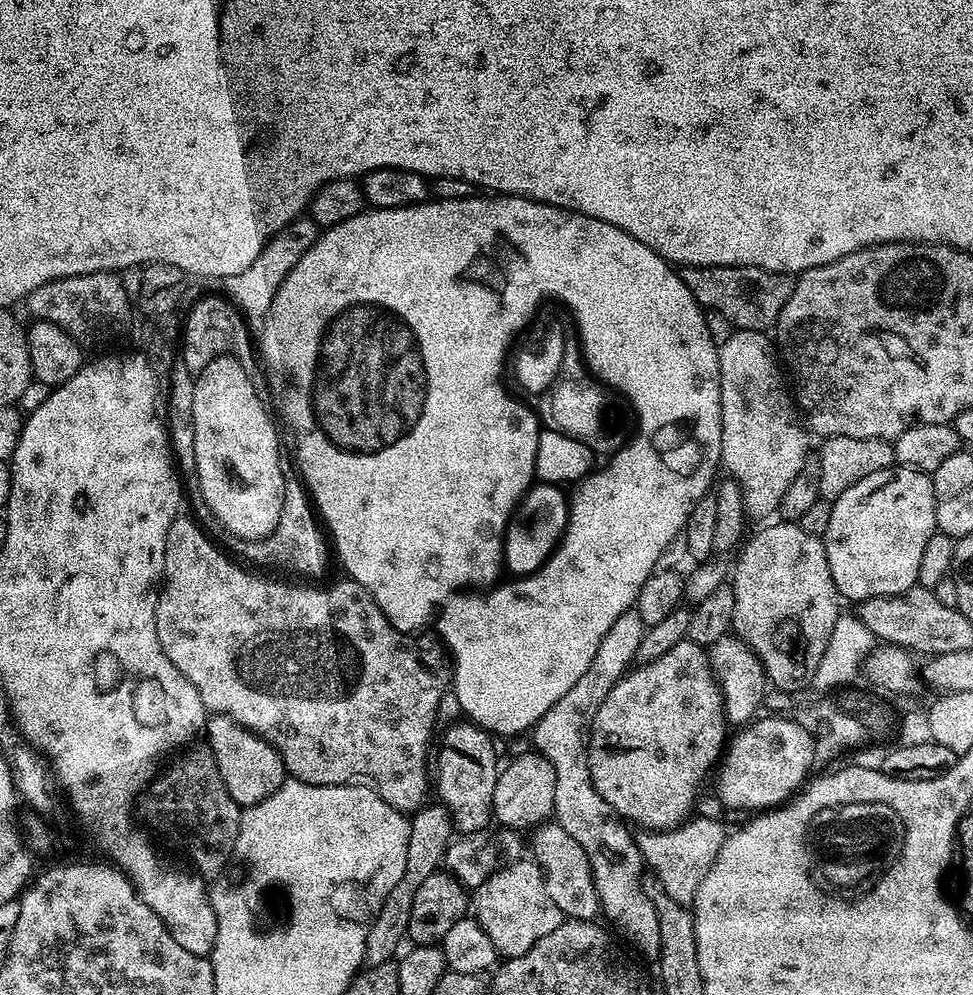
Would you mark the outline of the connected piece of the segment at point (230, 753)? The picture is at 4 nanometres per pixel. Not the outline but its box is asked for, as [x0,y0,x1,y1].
[205,714,286,807]

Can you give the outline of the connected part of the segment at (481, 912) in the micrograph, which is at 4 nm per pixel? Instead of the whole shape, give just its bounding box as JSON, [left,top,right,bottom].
[470,858,562,958]

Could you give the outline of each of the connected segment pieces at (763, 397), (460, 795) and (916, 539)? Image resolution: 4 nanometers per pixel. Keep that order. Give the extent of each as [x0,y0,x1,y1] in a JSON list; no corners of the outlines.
[[718,328,810,517],[434,722,498,833],[822,466,937,601]]

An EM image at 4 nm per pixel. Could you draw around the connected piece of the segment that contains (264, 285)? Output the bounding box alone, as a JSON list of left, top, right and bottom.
[223,218,318,321]

